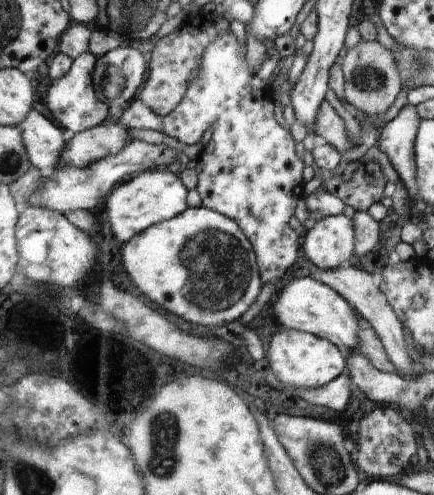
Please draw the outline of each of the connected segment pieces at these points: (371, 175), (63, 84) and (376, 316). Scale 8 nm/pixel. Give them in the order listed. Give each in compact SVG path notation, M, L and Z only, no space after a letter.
M356 160L348 163L340 174L332 173L332 177L322 182L326 190L356 211L367 211L383 198L387 177L378 163Z
M88 51L82 53L73 60L70 70L62 78L52 81L48 88L46 106L52 112L54 120L70 135L78 134L82 130L87 131L94 126L98 127L108 116L108 106L95 92L94 64L97 63L96 59Z
M309 265L316 280L328 285L340 293L340 296L347 300L353 309L359 315L362 315L375 330L378 335L390 362L396 367L396 370L402 378L417 379L418 375L412 372L412 360L406 351L406 343L402 330L402 322L392 310L390 303L387 301L386 295L374 284L372 275L361 268L354 266L335 269L318 269L316 266Z

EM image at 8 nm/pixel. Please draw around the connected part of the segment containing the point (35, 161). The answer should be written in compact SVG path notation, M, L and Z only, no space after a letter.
M32 109L16 127L22 133L32 167L38 170L59 168L59 156L62 155L66 140L49 119L46 120L40 112Z

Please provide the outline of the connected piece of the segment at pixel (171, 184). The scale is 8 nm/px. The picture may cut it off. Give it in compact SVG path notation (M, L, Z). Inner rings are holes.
M150 169L146 172L136 175L132 179L128 179L124 183L116 186L115 191L108 197L107 203L104 204L104 210L107 213L107 220L110 222L110 228L121 244L128 242L135 234L140 234L153 224L162 222L178 216L187 210L186 195L188 189L180 177L176 173L161 169Z

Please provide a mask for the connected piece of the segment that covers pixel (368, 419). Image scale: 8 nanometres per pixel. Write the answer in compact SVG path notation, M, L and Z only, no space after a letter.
M377 407L359 419L356 459L360 470L372 478L388 478L404 473L408 460L416 454L418 444L414 432L406 419L400 416L398 408Z

